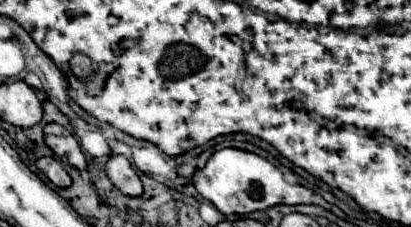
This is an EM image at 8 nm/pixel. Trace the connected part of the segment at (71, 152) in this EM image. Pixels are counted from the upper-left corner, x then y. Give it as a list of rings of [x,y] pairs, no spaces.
[[[48,123],[44,127],[44,141],[54,151],[56,157],[66,157],[70,165],[74,165],[78,171],[86,169],[86,157],[76,141],[76,137],[64,129],[58,123]]]

